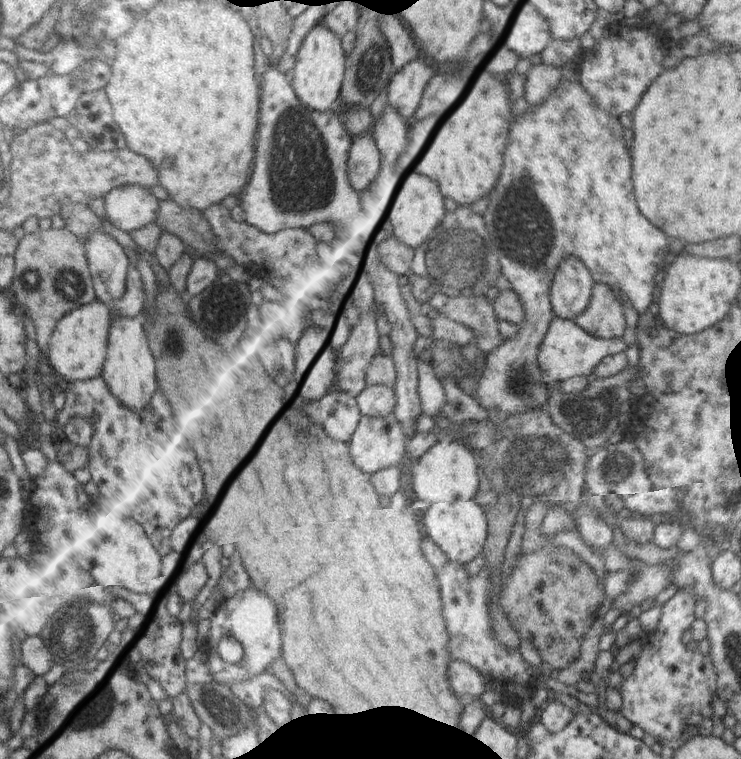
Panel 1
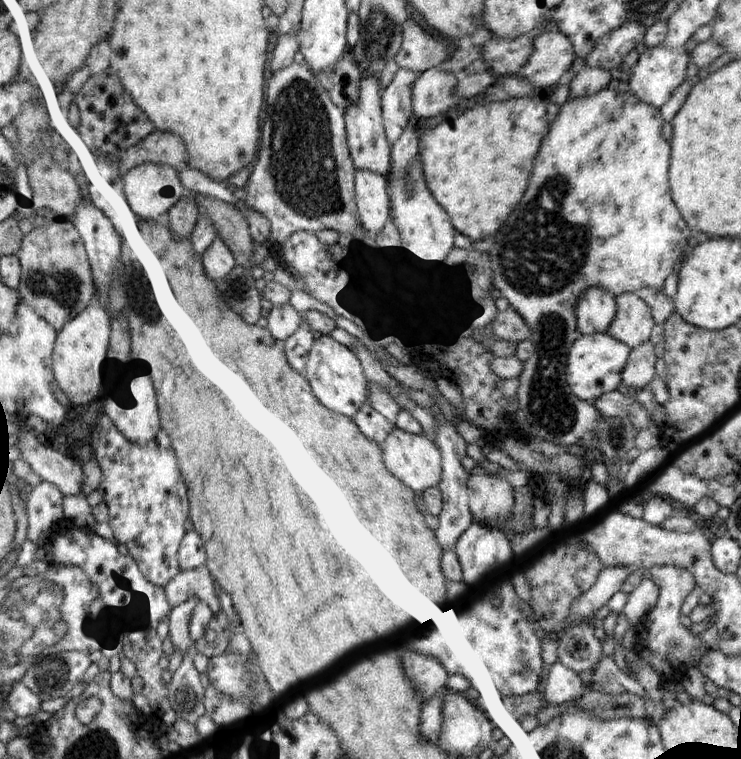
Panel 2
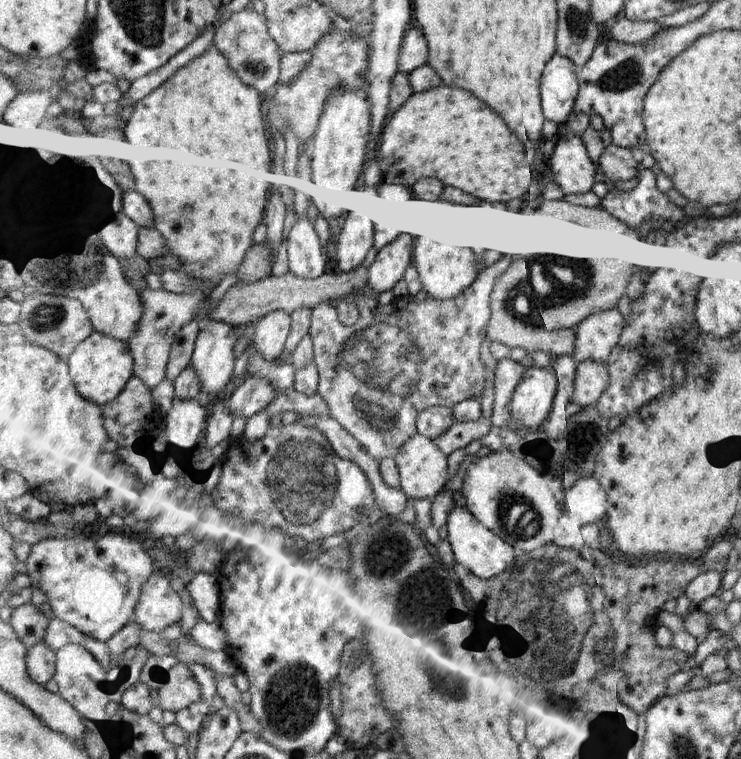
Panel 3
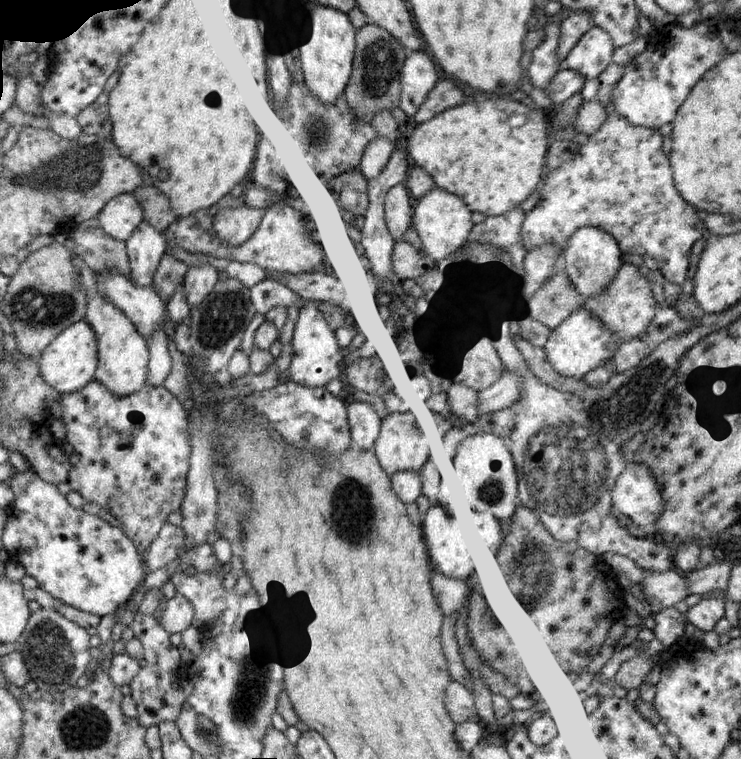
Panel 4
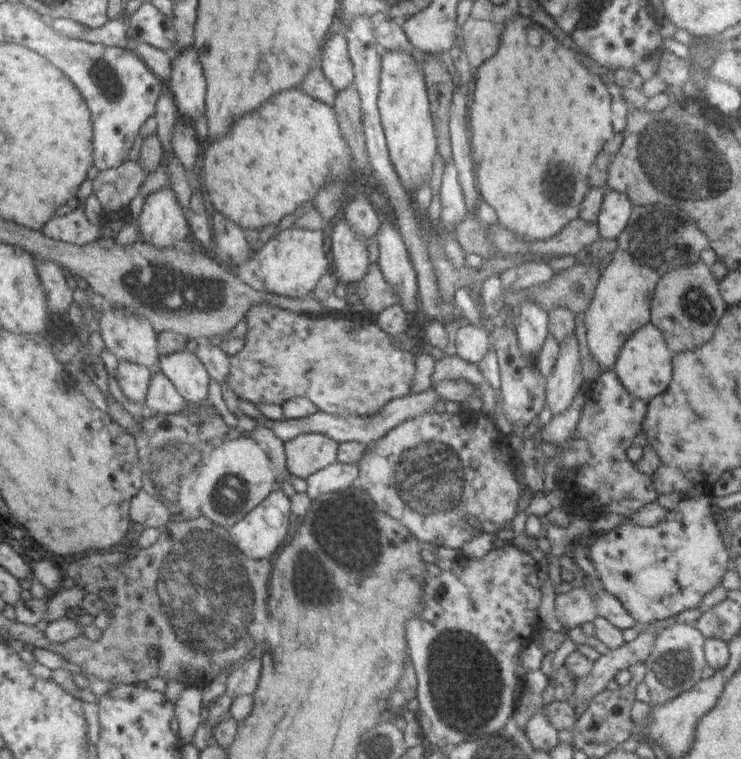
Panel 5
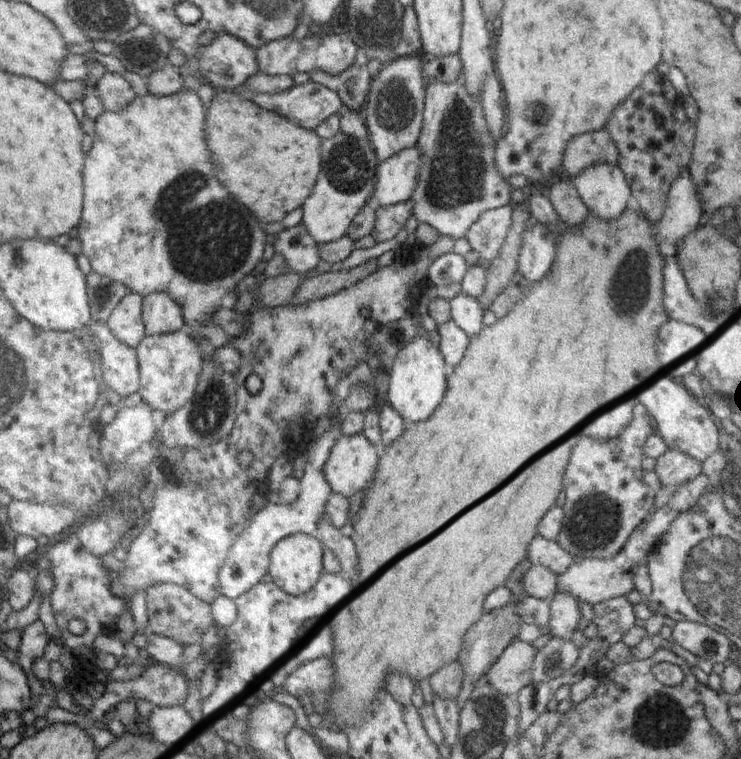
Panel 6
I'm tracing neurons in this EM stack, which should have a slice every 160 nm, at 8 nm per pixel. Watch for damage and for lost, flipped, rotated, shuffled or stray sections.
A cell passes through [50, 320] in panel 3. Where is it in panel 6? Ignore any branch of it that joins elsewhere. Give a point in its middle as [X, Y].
[710, 267]

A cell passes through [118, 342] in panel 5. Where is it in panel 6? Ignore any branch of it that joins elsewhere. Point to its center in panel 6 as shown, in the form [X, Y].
[124, 323]

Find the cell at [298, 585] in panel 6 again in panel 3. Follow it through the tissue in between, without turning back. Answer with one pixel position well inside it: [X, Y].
[476, 548]

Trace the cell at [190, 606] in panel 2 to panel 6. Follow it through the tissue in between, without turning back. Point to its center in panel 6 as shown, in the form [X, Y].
[564, 618]

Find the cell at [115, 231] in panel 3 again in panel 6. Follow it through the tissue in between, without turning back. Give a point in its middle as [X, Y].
[602, 190]

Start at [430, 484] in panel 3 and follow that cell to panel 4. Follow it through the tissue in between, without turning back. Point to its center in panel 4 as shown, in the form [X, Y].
[405, 442]

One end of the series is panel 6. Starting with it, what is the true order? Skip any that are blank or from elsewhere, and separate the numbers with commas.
6, 2, 1, 4, 5, 3

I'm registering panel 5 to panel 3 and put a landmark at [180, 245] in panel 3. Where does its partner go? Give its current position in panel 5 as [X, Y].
[565, 232]

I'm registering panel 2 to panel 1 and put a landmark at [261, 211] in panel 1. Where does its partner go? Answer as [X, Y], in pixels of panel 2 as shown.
[276, 194]

